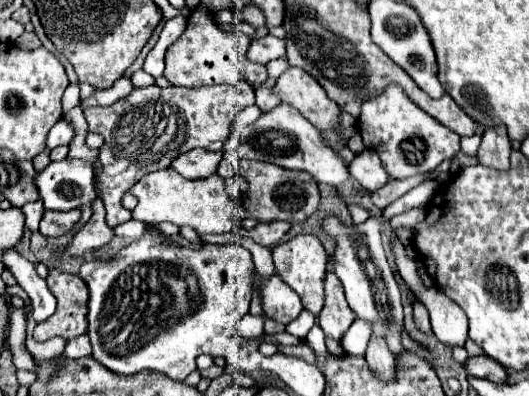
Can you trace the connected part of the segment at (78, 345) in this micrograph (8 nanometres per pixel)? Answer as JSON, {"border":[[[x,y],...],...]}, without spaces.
{"border":[[[87,335],[71,339],[65,347],[65,357],[67,359],[79,359],[79,357],[89,357],[89,355],[91,355],[91,343],[89,343]]]}

